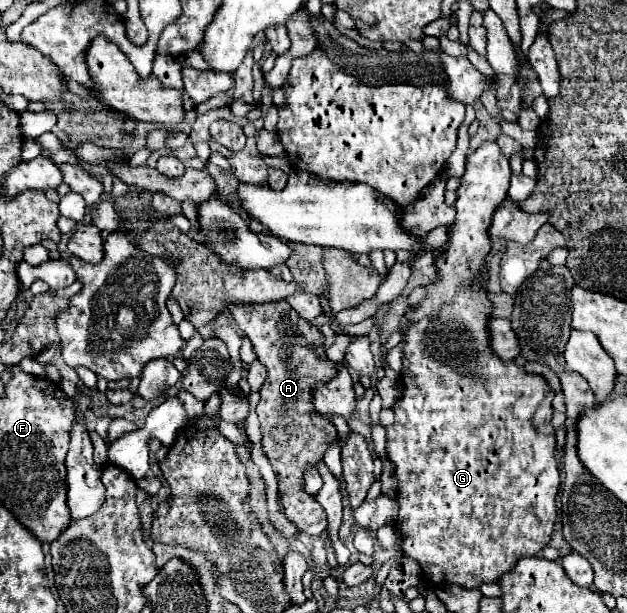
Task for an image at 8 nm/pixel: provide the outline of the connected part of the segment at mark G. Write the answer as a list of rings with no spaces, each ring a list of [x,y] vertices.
[[[484,142],[478,150],[474,150],[468,160],[466,160],[466,172],[462,176],[460,188],[456,190],[458,200],[456,200],[456,220],[448,230],[448,246],[444,246],[444,256],[434,262],[436,266],[436,284],[428,286],[426,296],[416,304],[414,310],[406,314],[406,322],[400,324],[400,336],[402,336],[402,398],[398,398],[392,406],[394,410],[394,424],[386,428],[386,454],[388,460],[394,464],[394,476],[398,480],[398,504],[400,504],[400,514],[396,528],[400,530],[402,538],[402,548],[408,558],[414,558],[420,566],[424,576],[434,582],[452,582],[460,584],[464,588],[478,588],[484,582],[498,582],[502,574],[506,574],[520,558],[524,556],[536,556],[548,542],[550,534],[556,524],[558,508],[556,508],[556,494],[560,486],[560,474],[558,474],[558,462],[556,462],[556,438],[554,438],[554,428],[552,428],[552,398],[554,390],[548,386],[548,382],[540,374],[526,372],[522,366],[514,362],[504,362],[500,360],[494,350],[490,350],[490,334],[486,330],[490,322],[490,312],[492,312],[492,302],[488,300],[486,292],[486,282],[488,282],[488,266],[486,258],[492,250],[492,242],[488,236],[488,228],[492,222],[492,214],[498,210],[498,206],[508,198],[508,184],[510,184],[510,164],[508,158],[500,152],[496,142]]]

